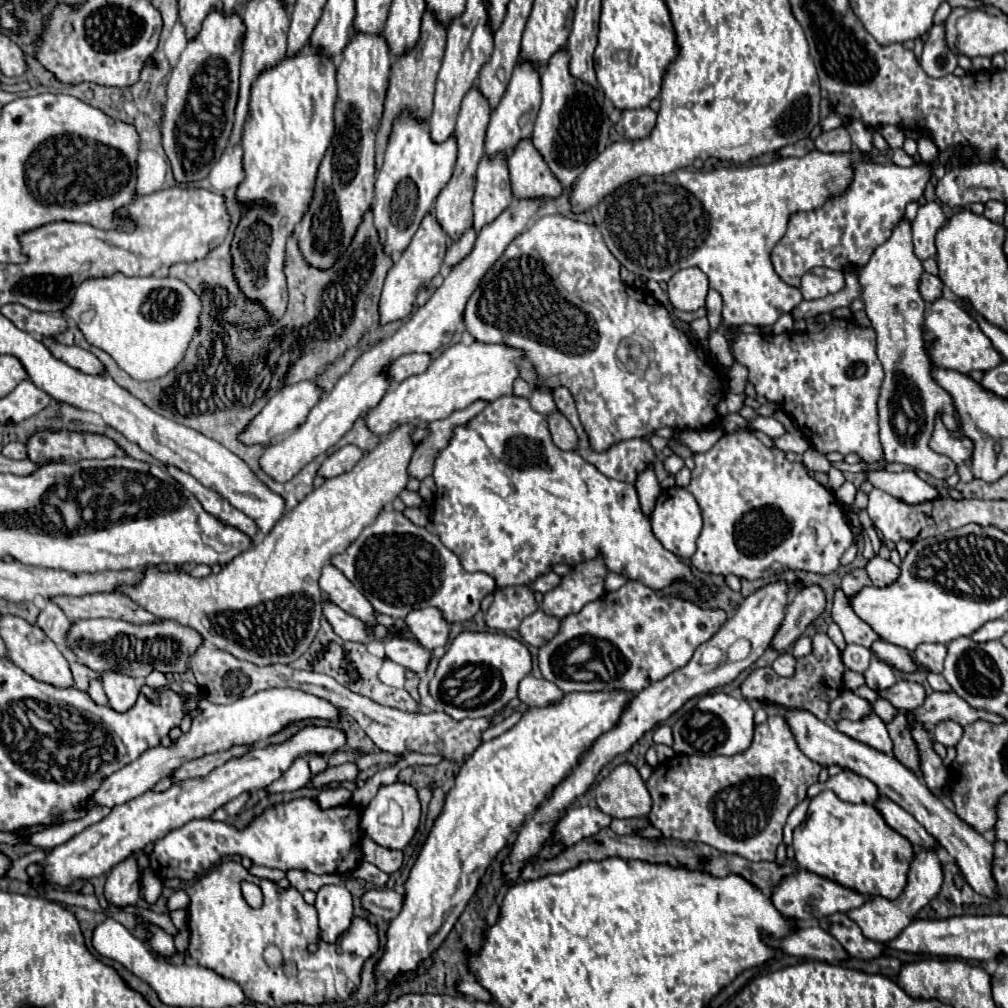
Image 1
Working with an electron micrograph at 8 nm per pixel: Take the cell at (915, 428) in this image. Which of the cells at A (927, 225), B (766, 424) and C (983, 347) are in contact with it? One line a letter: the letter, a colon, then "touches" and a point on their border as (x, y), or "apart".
A: touches (912, 244)
B: apart
C: touches (923, 343)

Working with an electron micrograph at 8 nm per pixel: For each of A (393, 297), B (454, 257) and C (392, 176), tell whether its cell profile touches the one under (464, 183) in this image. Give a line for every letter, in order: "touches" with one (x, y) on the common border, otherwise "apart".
A: touches (440, 225)
B: touches (461, 234)
C: touches (452, 171)

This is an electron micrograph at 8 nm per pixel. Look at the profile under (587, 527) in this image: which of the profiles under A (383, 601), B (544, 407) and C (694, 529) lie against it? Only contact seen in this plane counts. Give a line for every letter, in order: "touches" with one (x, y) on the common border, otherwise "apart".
A: touches (459, 558)
B: touches (535, 409)
C: touches (659, 540)

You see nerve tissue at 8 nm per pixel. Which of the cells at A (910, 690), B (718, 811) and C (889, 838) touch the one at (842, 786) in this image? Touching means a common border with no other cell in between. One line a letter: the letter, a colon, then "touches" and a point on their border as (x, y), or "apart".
A: apart
B: touches (808, 787)
C: touches (837, 796)

